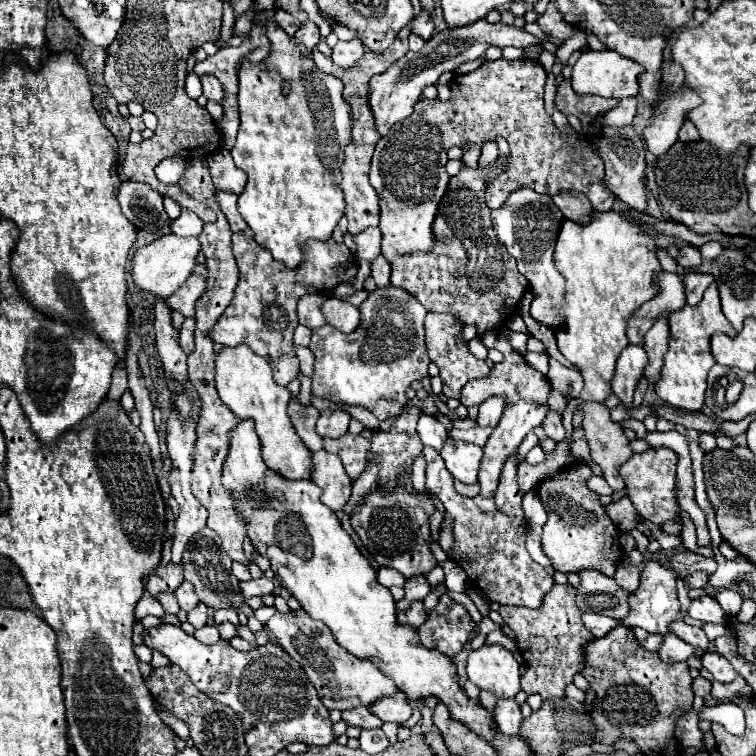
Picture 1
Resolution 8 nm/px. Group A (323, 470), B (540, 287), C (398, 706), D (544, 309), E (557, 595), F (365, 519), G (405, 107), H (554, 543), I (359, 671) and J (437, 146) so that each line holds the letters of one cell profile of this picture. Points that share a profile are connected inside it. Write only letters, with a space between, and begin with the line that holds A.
A
B D
C
E
F
G
H
I
J

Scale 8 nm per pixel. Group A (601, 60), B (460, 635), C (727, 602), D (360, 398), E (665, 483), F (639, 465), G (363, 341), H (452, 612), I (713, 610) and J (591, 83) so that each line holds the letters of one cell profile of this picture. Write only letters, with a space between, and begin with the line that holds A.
A J
B H
C
D G
E F
I

